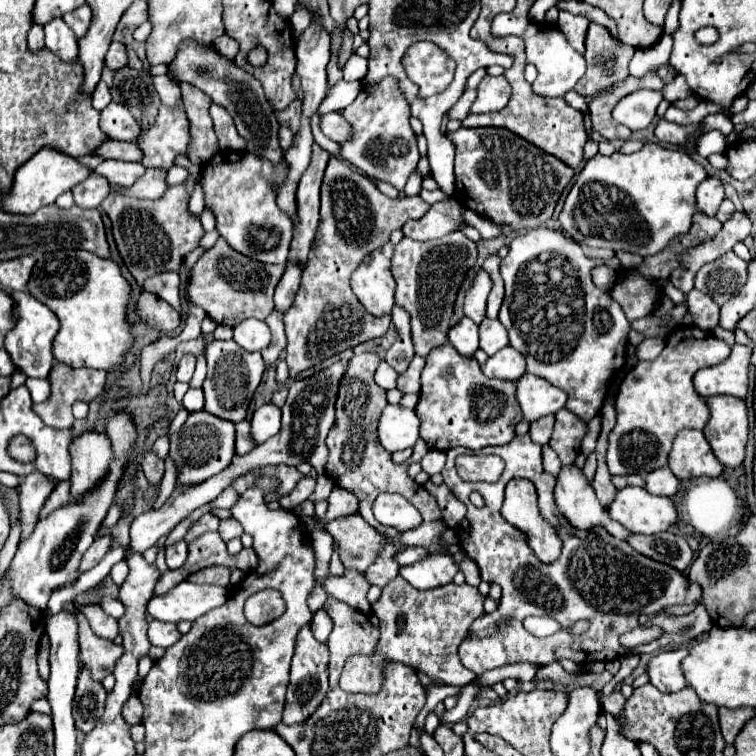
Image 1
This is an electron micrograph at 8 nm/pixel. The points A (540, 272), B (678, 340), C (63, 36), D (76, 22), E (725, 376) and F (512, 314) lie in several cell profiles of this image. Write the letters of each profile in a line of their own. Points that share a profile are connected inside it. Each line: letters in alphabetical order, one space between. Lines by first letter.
A F
B
C
D
E

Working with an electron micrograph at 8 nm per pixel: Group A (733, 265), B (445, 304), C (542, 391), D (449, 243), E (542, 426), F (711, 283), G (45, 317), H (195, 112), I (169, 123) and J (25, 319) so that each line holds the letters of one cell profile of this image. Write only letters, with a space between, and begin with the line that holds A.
A F
B D
C
E
G J
H
I

